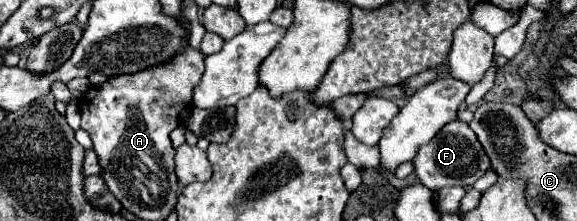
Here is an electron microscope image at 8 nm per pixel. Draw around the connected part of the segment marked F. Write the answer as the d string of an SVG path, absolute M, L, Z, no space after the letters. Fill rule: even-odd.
M454 119L452 123L444 125L442 131L424 147L420 147L420 153L414 159L416 175L420 177L422 185L426 185L432 191L438 191L442 187L472 187L472 183L482 177L490 169L490 159L480 145L476 133L468 127L468 123L462 123Z

